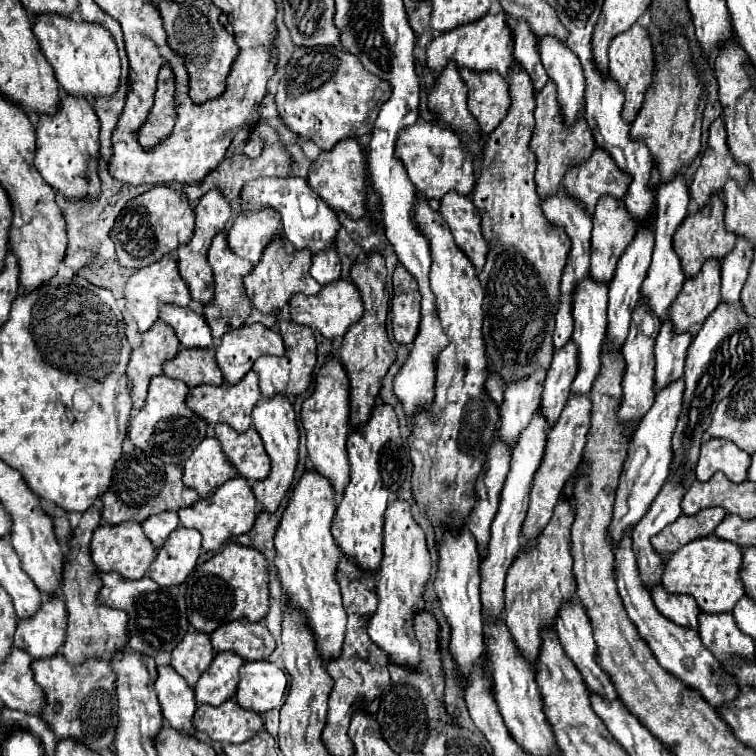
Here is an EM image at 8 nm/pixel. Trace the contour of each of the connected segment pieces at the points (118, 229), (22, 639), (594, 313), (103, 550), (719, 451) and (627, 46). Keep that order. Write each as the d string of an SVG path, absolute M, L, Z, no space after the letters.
M158 185L126 203L110 231L110 237L116 243L120 265L130 269L142 269L160 261L160 257L172 253L180 245L188 243L192 239L192 233L194 211L188 205L186 193L174 191L166 185Z
M50 593L44 595L40 609L30 619L18 619L18 627L14 633L14 647L24 649L36 659L46 659L58 653L60 645L64 643L64 637L66 637L66 607L58 593Z
M590 275L576 285L572 295L572 317L574 317L572 339L578 345L578 359L580 359L580 371L572 383L572 393L576 395L590 393L592 383L600 369L600 349L606 339L606 303L608 303L608 285L594 281Z
M128 521L120 525L100 525L92 537L92 561L102 573L120 573L126 579L142 579L150 563L156 559L156 549L144 535L140 523Z
M710 439L702 445L696 465L696 479L710 481L716 471L722 471L732 483L746 481L750 455L724 439Z
M636 23L628 31L616 35L612 39L608 55L610 55L608 71L618 81L618 85L622 87L622 91L626 95L626 103L624 103L624 113L622 115L632 123L636 119L640 107L642 107L644 93L648 91L648 87L652 83L652 71L654 71L654 47L652 47L652 41L650 41L646 29Z

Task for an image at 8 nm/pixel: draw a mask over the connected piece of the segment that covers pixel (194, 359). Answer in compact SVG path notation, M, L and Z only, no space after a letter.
M182 349L176 359L164 363L164 375L184 381L190 389L212 383L222 385L224 377L216 363L216 349Z

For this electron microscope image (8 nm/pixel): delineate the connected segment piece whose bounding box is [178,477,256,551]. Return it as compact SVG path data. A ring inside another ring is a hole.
M236 477L226 481L222 487L216 491L216 503L210 503L208 499L196 501L196 505L184 507L178 511L180 523L184 527L194 527L202 535L202 547L206 551L218 551L230 537L244 535L252 529L254 519L256 519L256 497L244 477Z

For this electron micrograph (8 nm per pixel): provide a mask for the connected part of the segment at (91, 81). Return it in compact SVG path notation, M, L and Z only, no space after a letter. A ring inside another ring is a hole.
M40 15L34 19L34 35L42 45L42 53L48 63L54 67L54 75L60 87L68 95L76 97L110 97L118 91L120 77L120 59L116 51L116 43L112 33L104 29L100 23L76 21L76 17L62 15ZM52 37L60 37L58 43L52 45Z

